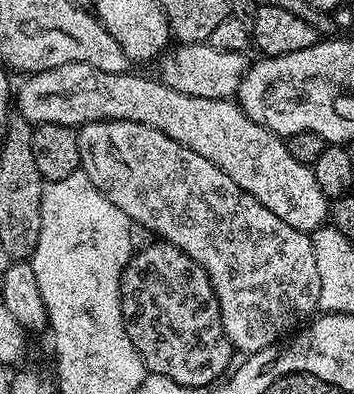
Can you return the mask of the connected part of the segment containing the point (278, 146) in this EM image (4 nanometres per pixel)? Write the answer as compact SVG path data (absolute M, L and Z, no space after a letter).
M65 64L52 70L36 72L25 77L22 85L16 88L16 112L21 119L35 126L40 124L63 124L77 129L83 124L91 124L97 120L123 120L136 122L140 126L152 126L152 130L160 130L160 134L168 134L180 146L188 150L196 150L200 158L208 158L212 166L220 166L240 190L248 190L252 198L263 203L281 221L295 227L297 231L313 234L323 227L328 220L328 197L320 190L320 182L316 182L313 167L296 162L292 154L288 154L285 139L269 132L264 126L252 122L248 114L238 107L233 99L217 100L216 98L196 98L192 94L180 94L180 90L172 90L161 79L149 80L146 76L134 76L129 72L105 72L96 70L87 64Z

